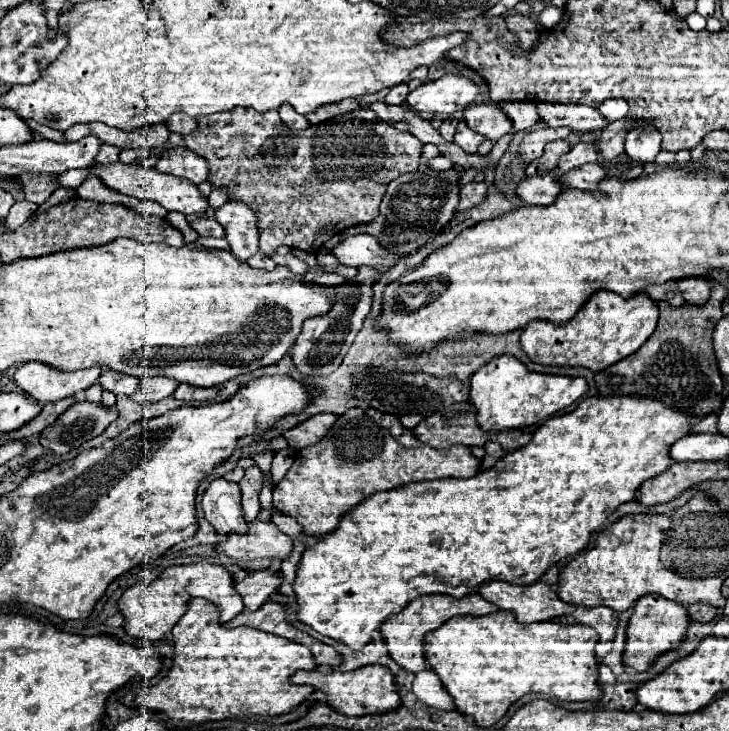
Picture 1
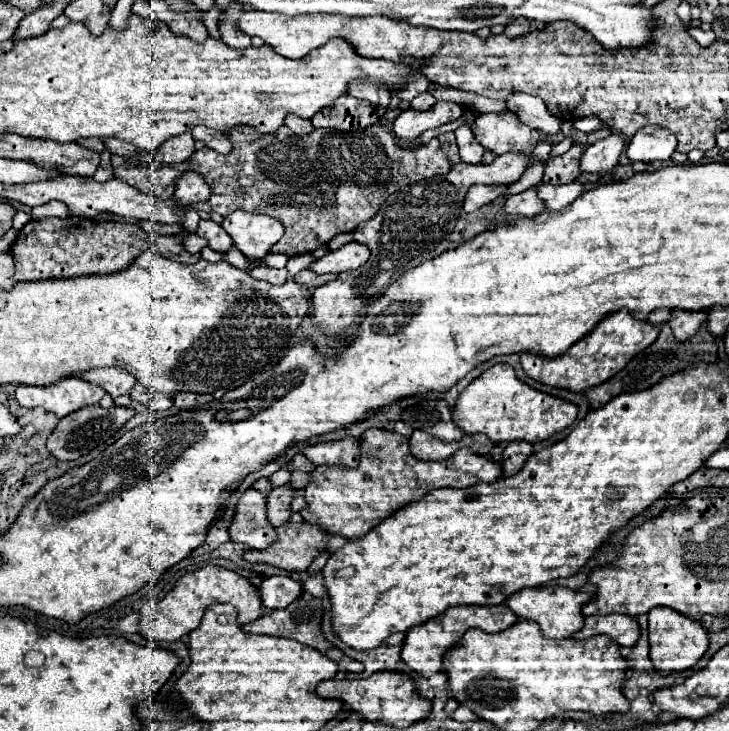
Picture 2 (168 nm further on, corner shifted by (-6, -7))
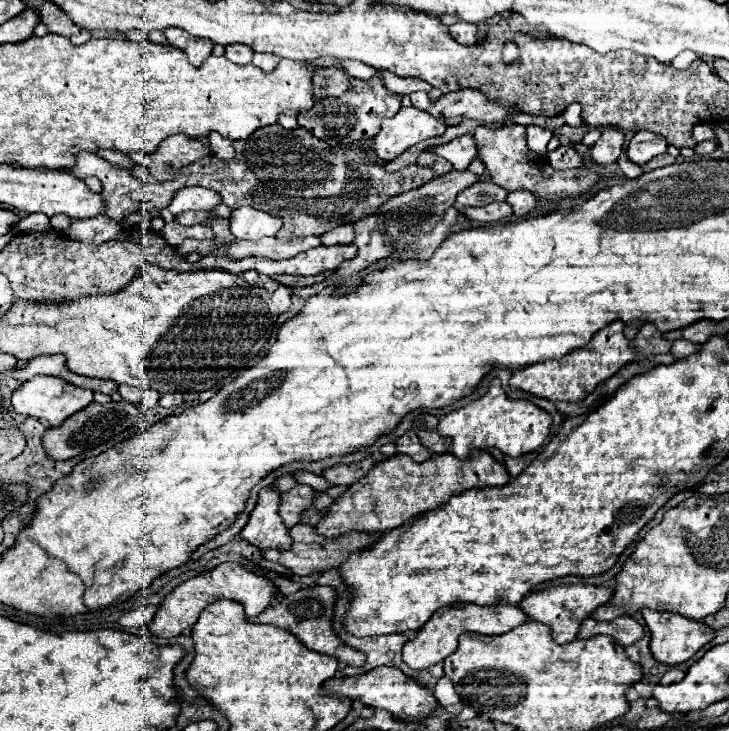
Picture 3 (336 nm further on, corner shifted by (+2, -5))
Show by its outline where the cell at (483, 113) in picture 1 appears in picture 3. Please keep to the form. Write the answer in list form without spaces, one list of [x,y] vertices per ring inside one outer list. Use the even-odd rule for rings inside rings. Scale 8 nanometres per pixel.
[[[508,125],[496,131],[478,127],[474,133],[474,141],[478,147],[478,157],[486,165],[486,171],[490,173],[492,183],[504,187],[506,191],[528,189],[538,199],[564,199],[564,197],[578,197],[588,193],[600,179],[596,171],[590,171],[586,167],[570,169],[570,171],[552,169],[546,157],[540,157],[538,153],[526,147],[526,133],[524,133],[524,127],[520,125]]]

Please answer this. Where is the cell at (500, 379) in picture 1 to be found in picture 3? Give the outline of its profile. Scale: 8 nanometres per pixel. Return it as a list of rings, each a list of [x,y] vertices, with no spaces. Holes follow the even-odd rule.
[[[496,381],[482,399],[476,399],[470,405],[448,413],[440,421],[438,433],[440,437],[448,437],[452,441],[452,455],[458,459],[466,459],[472,451],[486,451],[490,447],[500,449],[508,457],[520,457],[524,453],[536,451],[548,439],[550,425],[552,417],[546,411],[522,399],[508,399],[500,387],[500,381]]]

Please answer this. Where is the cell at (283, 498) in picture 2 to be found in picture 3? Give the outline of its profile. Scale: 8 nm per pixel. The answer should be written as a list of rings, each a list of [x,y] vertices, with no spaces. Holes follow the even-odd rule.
[[[298,485],[292,491],[282,493],[280,515],[282,515],[284,523],[288,523],[290,527],[300,523],[302,513],[314,505],[314,495],[316,495],[314,489],[308,485]]]

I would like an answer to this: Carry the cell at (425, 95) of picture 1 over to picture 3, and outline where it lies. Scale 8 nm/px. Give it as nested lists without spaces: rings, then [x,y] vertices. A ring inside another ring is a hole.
[[[402,107],[394,117],[382,121],[382,129],[374,137],[372,151],[384,163],[394,161],[412,145],[444,133],[440,117],[432,117],[416,107]]]

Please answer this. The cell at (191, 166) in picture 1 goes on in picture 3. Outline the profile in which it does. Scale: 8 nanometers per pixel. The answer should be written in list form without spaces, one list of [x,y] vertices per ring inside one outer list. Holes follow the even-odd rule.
[[[188,187],[180,189],[170,203],[170,213],[180,215],[184,211],[212,211],[220,205],[220,195],[206,187]]]

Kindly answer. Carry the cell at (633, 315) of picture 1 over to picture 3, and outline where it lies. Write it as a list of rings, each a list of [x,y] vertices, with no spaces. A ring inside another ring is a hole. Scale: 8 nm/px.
[[[614,321],[606,325],[602,331],[598,331],[588,347],[576,349],[568,353],[562,359],[546,359],[538,361],[534,365],[528,365],[520,371],[514,371],[510,379],[512,389],[522,389],[526,393],[532,393],[536,397],[544,397],[548,401],[582,401],[586,399],[596,385],[604,383],[612,375],[616,375],[624,365],[636,361],[636,351],[630,347],[630,341],[624,337],[624,325],[622,321]]]

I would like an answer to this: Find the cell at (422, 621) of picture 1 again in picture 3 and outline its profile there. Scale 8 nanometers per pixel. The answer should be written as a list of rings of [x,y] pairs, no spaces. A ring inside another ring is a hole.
[[[474,603],[448,605],[438,609],[434,617],[430,617],[430,621],[418,631],[418,635],[404,645],[402,661],[414,671],[422,671],[434,663],[444,661],[448,655],[452,655],[458,647],[458,637],[466,631],[480,633],[480,635],[502,635],[526,621],[528,621],[528,615],[518,605],[508,605],[508,603],[498,603],[492,607],[480,607]]]

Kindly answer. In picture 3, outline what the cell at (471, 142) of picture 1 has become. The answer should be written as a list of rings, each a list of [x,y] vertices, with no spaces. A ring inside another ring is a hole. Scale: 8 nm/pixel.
[[[460,135],[452,139],[446,145],[438,145],[432,149],[438,157],[444,157],[454,165],[456,171],[464,171],[474,159],[476,159],[476,143],[472,141],[472,135]]]

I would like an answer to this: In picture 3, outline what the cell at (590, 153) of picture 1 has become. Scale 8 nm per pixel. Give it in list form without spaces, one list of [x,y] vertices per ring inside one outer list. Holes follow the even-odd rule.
[[[608,127],[602,131],[600,139],[592,147],[592,161],[598,165],[608,165],[618,159],[624,149],[624,133],[620,129]]]

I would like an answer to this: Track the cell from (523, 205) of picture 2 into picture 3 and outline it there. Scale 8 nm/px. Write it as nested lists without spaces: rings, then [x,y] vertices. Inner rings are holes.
[[[502,201],[502,203],[490,203],[490,205],[474,207],[474,209],[458,207],[458,211],[462,215],[466,215],[468,219],[474,219],[474,221],[480,221],[480,223],[498,223],[502,219],[512,217],[512,209],[510,209],[510,205],[506,205],[506,201]]]

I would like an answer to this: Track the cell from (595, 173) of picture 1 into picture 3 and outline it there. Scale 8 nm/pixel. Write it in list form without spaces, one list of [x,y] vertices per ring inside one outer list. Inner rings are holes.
[[[512,191],[512,193],[508,193],[506,203],[512,207],[516,217],[524,217],[524,215],[528,215],[528,211],[532,211],[536,207],[536,197],[528,191]]]

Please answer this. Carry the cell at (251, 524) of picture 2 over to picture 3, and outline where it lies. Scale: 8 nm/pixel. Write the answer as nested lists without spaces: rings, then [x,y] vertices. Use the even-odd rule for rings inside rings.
[[[274,487],[262,489],[258,495],[258,503],[250,515],[250,521],[240,531],[238,537],[262,551],[290,549],[292,537],[288,535],[288,527],[284,525],[278,507],[280,507],[280,491],[276,491]]]

